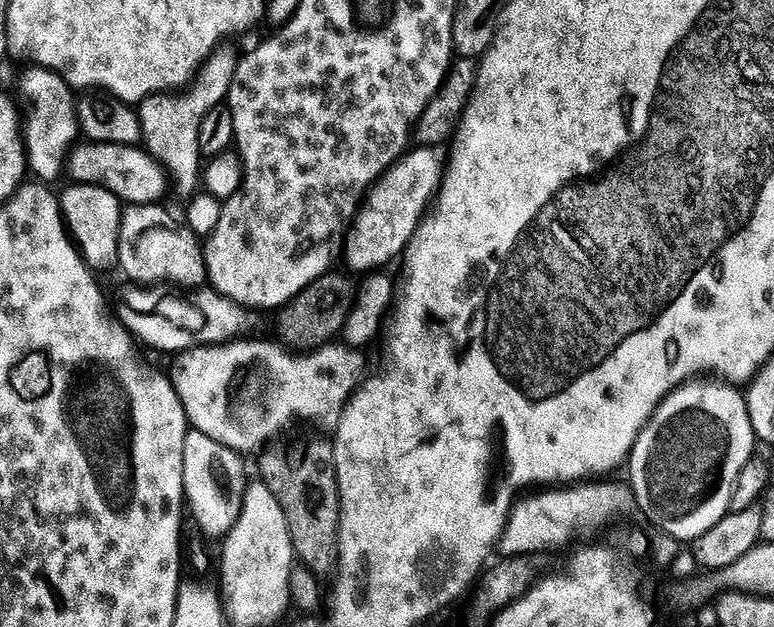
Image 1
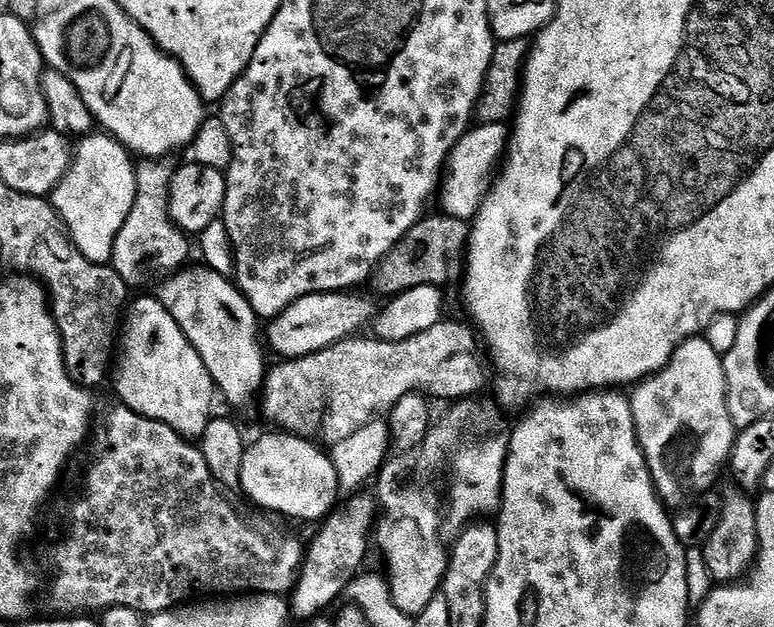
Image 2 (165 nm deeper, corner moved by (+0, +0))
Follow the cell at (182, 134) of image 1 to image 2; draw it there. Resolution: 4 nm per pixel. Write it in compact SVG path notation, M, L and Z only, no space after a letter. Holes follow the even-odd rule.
M148 158L135 165L134 206L114 242L110 264L132 290L146 287L147 272L152 272L155 268L183 269L184 259L188 256L189 237L172 223L172 218L168 214L168 195L172 193L174 168L164 163L168 162Z

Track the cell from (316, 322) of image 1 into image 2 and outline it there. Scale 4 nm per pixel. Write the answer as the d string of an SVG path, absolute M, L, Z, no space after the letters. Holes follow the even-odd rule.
M447 214L439 215L429 215L417 224L404 239L394 245L390 255L376 265L376 271L370 277L370 285L378 295L395 298L418 286L444 286L456 271L456 275L461 271L462 261L468 251L469 221L456 220Z

